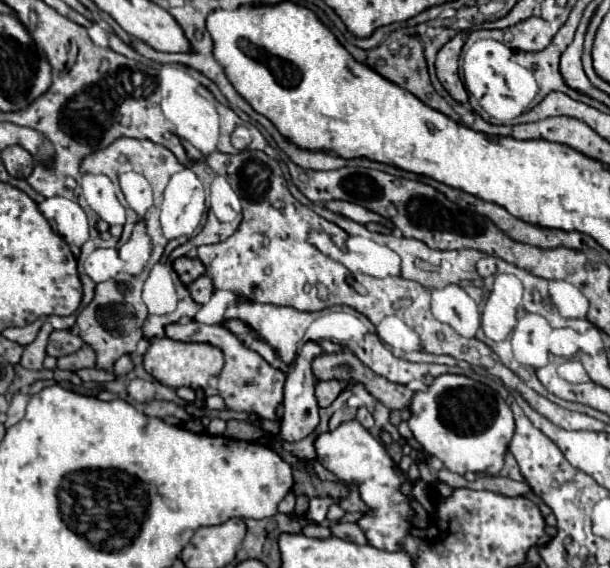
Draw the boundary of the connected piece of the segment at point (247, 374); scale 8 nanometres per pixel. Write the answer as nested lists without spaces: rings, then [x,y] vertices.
[[[195,321],[171,323],[165,327],[165,335],[173,341],[197,341],[197,343],[211,343],[211,345],[219,347],[225,355],[225,367],[219,375],[219,395],[225,399],[227,409],[257,413],[265,419],[277,419],[277,405],[283,399],[285,375],[279,369],[271,367],[255,351],[247,349],[227,327],[203,325],[203,323],[195,323]]]

